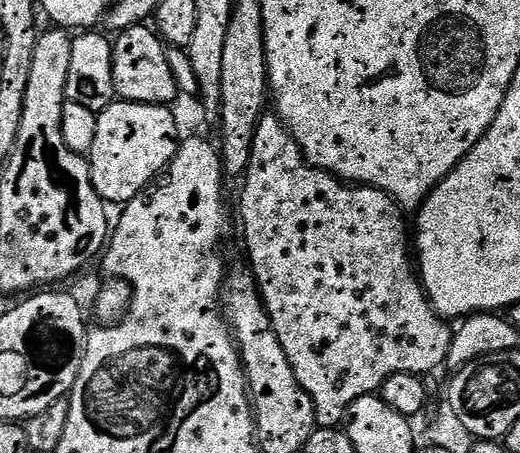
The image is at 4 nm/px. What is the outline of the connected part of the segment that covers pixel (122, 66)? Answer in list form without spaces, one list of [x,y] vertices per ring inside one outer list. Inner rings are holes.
[[[141,23],[129,29],[119,30],[112,47],[114,87],[116,96],[122,101],[133,101],[143,105],[173,104],[176,97],[176,73],[165,42],[147,24]],[[165,49],[165,50],[164,50]]]

